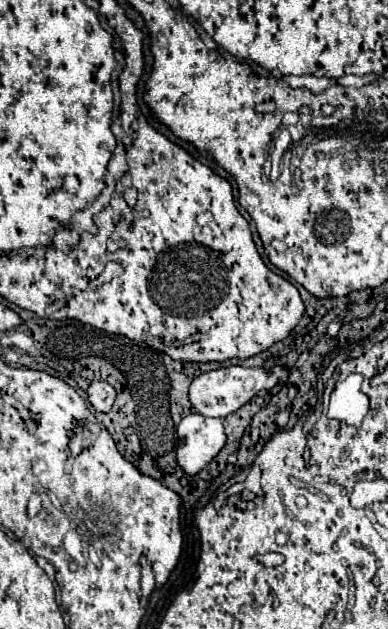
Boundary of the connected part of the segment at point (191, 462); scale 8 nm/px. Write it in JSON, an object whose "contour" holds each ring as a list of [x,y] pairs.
{"contour":[[[191,413],[183,417],[176,427],[176,435],[177,442],[185,442],[176,447],[177,462],[183,471],[191,476],[205,468],[225,445],[225,431],[223,431],[221,419],[211,419],[199,413]]]}

